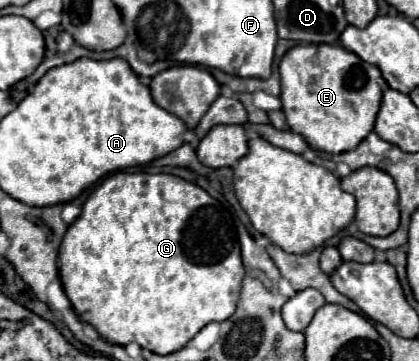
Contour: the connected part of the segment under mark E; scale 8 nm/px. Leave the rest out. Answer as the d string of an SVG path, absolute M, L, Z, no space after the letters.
M302 43L286 51L280 61L280 101L286 121L294 133L324 153L356 149L372 131L382 93L388 87L378 67L362 61L340 45Z

